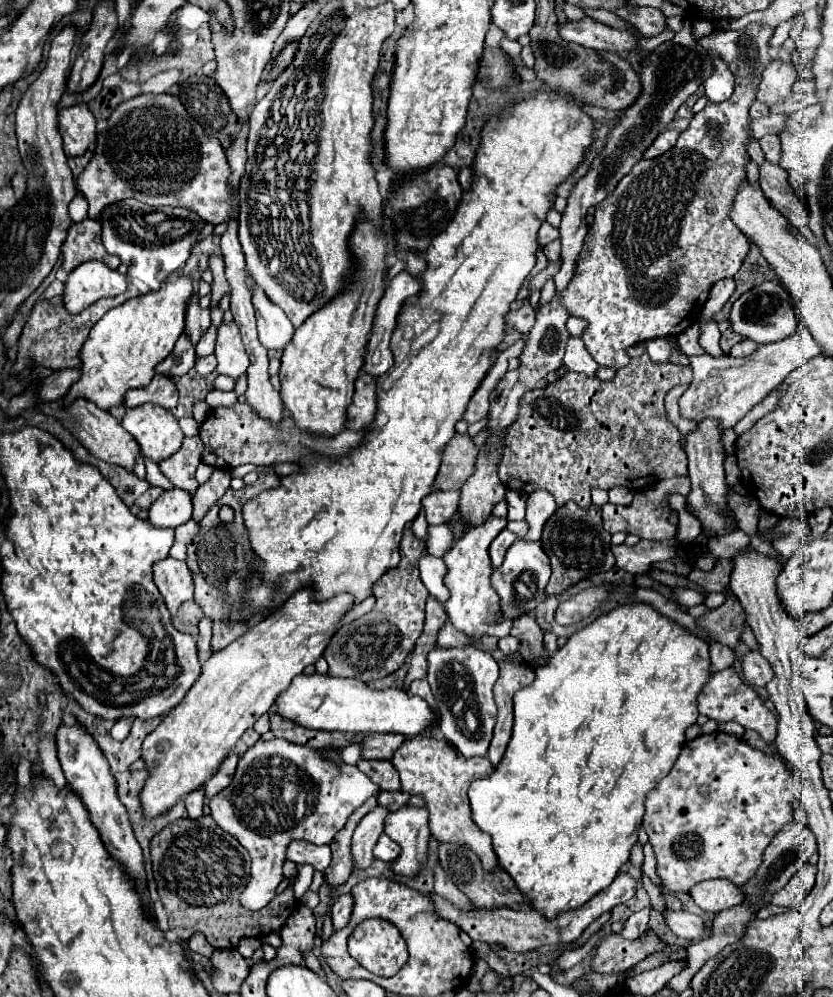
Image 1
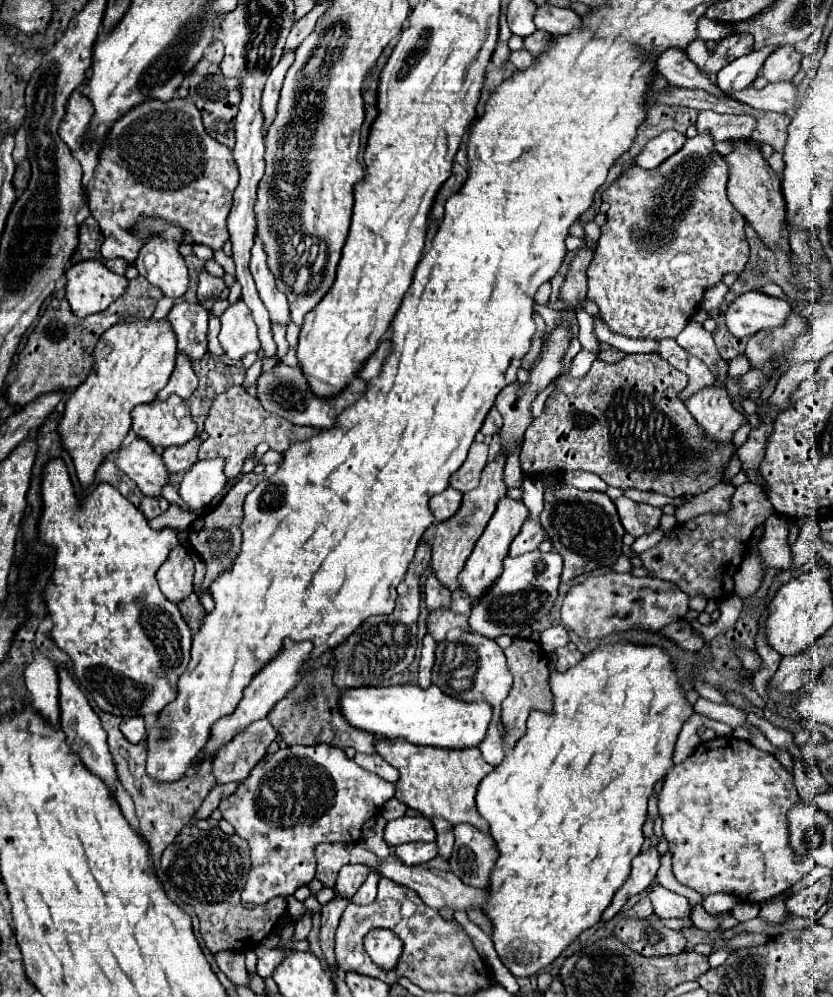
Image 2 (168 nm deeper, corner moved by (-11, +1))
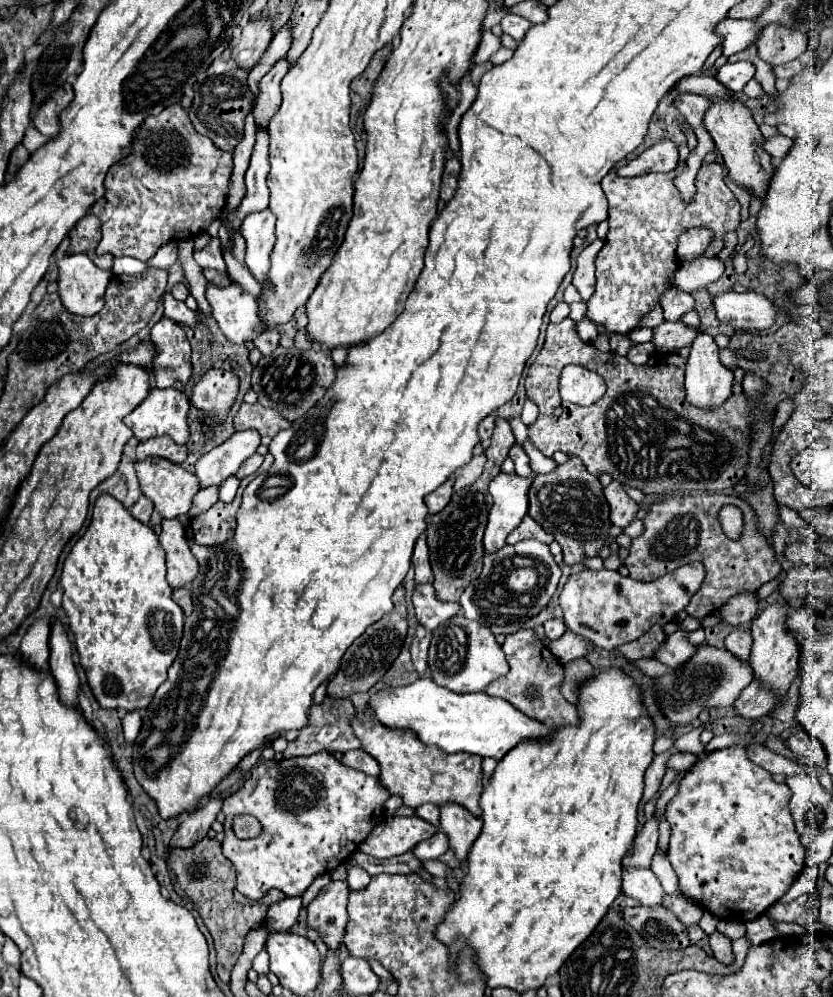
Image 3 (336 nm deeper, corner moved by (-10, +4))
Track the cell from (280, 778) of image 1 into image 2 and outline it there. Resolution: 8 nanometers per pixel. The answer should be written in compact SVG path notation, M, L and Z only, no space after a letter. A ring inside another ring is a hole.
M329 744L285 746L275 754L263 756L237 790L219 804L223 818L251 846L251 872L241 894L243 902L263 906L275 896L285 898L297 888L309 884L315 876L315 846L321 842L359 842L361 826L379 814L383 804L393 796L395 784L381 780L381 776L373 772L365 772L355 764L355 760L349 760L341 748Z

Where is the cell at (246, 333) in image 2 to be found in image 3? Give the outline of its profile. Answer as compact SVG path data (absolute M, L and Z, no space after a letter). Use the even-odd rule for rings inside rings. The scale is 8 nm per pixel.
M214 283L206 285L206 299L212 309L212 317L220 325L226 339L242 345L248 339L258 337L258 303L256 299L240 289L240 285L230 283L228 287L218 287Z

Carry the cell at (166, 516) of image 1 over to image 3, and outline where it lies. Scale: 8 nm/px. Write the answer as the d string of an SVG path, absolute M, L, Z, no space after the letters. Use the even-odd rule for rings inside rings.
M246 429L246 431L236 431L228 441L214 447L210 453L202 455L196 461L196 477L202 481L202 487L220 485L224 479L234 475L238 471L238 467L242 465L242 461L246 461L248 457L252 457L256 453L258 445L260 445L260 433L256 433L254 429Z

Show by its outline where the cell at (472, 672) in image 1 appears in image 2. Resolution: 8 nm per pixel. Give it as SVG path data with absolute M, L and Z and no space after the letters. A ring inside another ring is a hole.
M459 628L451 630L445 638L445 642L437 644L435 648L435 664L433 664L433 684L437 684L445 694L453 696L455 700L465 700L465 702L477 702L485 700L493 708L493 720L491 726L485 734L485 740L479 744L479 750L483 752L483 758L499 766L505 758L505 748L503 748L503 734L499 730L501 724L501 702L511 690L511 672L505 664L505 654L497 646L495 640L489 640L485 636L477 636L473 632L463 632Z

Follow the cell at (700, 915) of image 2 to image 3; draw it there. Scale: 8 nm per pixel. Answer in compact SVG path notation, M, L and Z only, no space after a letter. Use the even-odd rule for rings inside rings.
M714 933L710 935L710 947L712 947L712 953L714 957L722 963L722 965L732 965L734 961L734 955L732 955L732 945L730 945L730 939L724 937L722 933Z

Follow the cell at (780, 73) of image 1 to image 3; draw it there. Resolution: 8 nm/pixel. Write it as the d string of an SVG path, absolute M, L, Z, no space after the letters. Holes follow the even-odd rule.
M776 23L766 25L756 41L758 55L768 65L782 65L794 61L806 51L806 45L808 45L808 37L804 33Z

